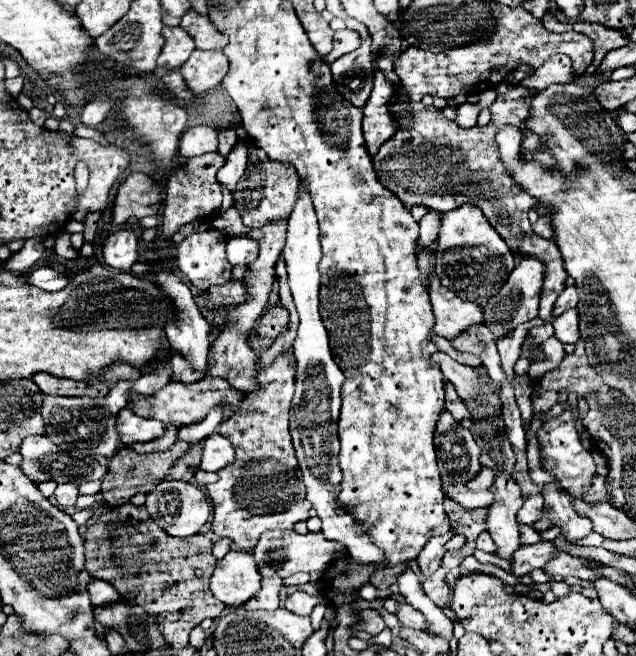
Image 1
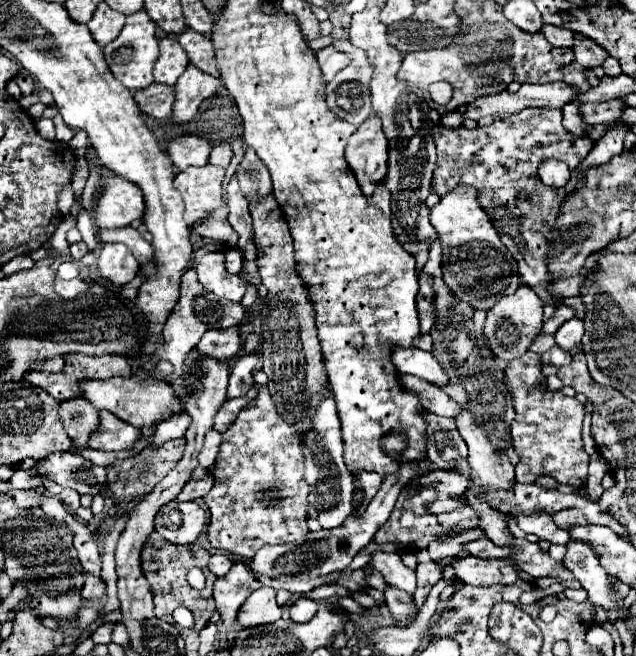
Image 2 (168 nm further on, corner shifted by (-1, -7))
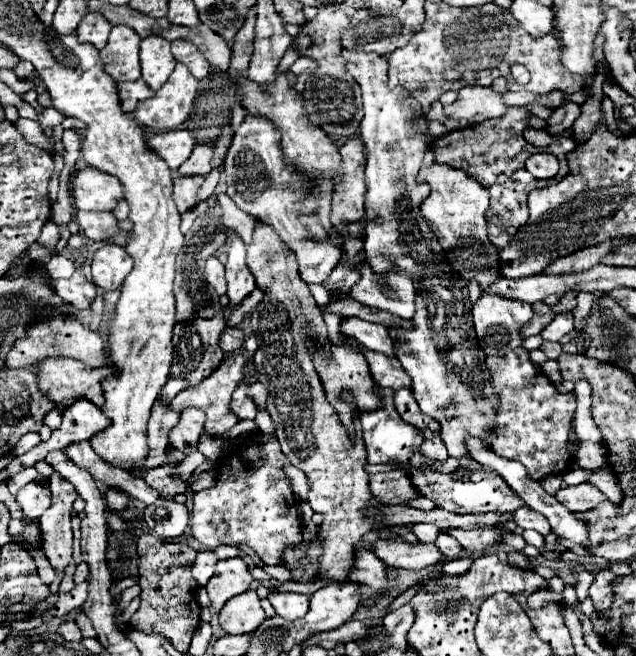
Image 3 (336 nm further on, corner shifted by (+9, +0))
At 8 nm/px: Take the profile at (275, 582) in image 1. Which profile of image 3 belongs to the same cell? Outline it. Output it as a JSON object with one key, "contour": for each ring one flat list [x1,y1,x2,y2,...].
{"contour":[[248,589,242,595,236,595,220,611,220,625,230,635,252,633,264,619,266,619,266,613,254,589]]}

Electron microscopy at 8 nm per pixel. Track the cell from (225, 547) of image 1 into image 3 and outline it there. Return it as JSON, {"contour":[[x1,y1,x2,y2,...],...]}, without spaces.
{"contour":[[204,551,198,553,194,565,192,565,192,577,198,581,200,587,204,587,208,583,208,579,214,575,214,565,216,565,218,557,214,551]]}

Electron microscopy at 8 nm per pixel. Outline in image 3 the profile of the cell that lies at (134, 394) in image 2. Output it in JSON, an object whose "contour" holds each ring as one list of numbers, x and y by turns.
{"contour":[[58,357,58,359,46,359,42,361,34,371,32,371,38,379,38,385,42,387,42,393,46,397,50,397,54,403,62,403,62,405,72,405,78,399,88,399,94,405,102,407,104,403,104,389,102,389,102,381,108,379,110,375,114,375,116,371,112,367,86,367,84,363,76,361,76,359,68,359,68,357]]}

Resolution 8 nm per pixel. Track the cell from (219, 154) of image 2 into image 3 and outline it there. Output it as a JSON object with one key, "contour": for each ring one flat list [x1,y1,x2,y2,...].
{"contour":[[212,143,196,145,188,161,184,161,182,167,178,169,178,175,208,175,212,171,212,157,214,157]]}

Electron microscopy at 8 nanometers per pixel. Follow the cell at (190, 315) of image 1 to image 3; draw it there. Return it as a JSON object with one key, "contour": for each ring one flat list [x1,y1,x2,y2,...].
{"contour":[[76,211,76,221,84,235,90,241,112,239,114,233,120,233,118,219,112,213,94,213,94,211]]}

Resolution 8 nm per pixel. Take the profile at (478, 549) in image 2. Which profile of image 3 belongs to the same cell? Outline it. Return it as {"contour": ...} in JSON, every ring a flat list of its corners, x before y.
{"contour":[[438,533,438,539,436,539,436,547,448,557,448,559,458,559,464,555,464,547,448,533]]}

